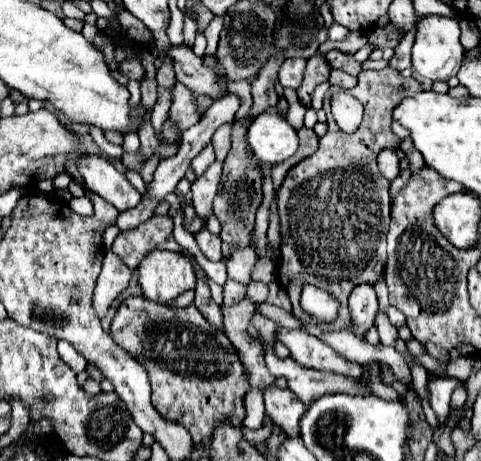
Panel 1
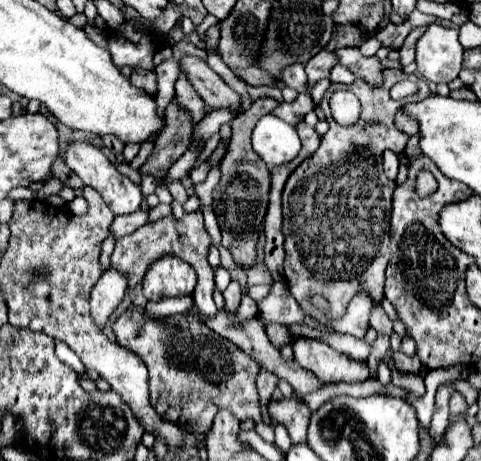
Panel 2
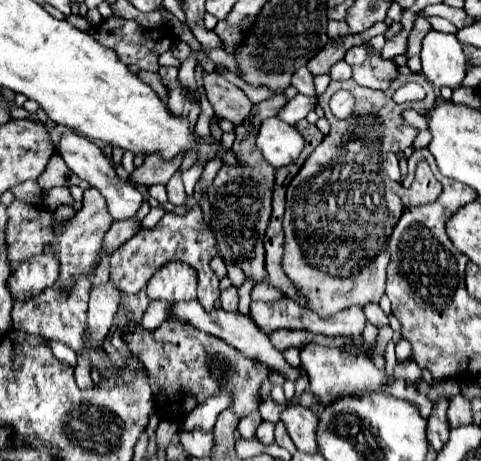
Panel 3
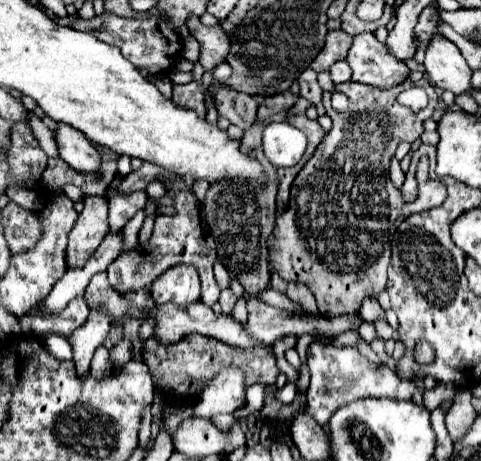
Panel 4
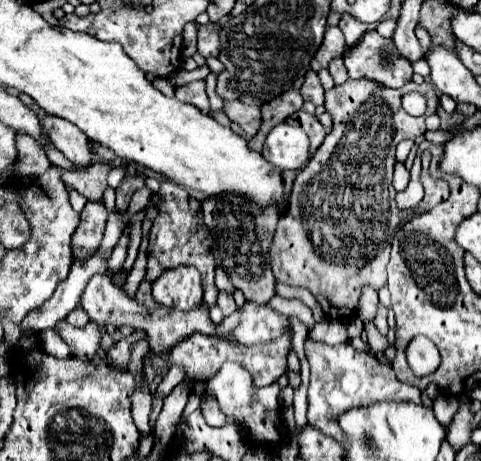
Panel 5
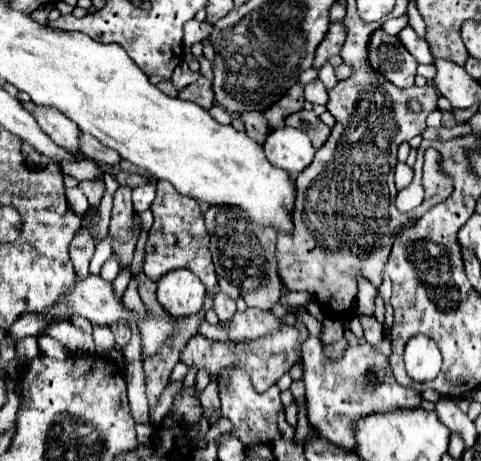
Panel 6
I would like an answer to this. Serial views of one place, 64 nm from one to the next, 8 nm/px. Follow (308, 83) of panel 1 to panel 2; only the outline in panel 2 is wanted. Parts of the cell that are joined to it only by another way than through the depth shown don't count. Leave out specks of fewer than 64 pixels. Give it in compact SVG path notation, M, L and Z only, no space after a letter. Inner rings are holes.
M322 50L318 52L308 64L306 64L306 74L308 74L308 86L312 88L320 78L328 78L330 70L338 64L338 56L336 52L330 50Z

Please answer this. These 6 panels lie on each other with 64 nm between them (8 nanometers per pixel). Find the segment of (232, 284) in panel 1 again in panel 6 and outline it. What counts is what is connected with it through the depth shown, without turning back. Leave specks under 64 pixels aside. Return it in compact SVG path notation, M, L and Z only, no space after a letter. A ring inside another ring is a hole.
M218 292L218 294L214 294L212 300L214 300L212 302L212 310L218 314L220 322L226 322L226 320L230 320L234 316L236 302L230 296L226 296L224 292Z

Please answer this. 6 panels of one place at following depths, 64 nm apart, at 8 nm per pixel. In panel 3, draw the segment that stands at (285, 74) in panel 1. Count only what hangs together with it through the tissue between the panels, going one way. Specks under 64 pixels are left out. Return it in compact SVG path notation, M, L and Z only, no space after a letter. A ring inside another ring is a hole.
M304 66L304 68L300 68L300 70L296 72L296 76L292 76L292 86L296 86L300 94L316 98L316 88L314 88L314 76L312 76L312 72L310 72L310 70L306 68L306 66Z

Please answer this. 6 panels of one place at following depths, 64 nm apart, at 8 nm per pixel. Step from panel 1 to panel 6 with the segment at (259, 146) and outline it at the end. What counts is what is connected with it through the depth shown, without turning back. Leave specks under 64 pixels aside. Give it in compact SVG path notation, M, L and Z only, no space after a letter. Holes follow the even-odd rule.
M276 128L264 142L268 160L290 174L300 174L314 160L314 146L298 128Z

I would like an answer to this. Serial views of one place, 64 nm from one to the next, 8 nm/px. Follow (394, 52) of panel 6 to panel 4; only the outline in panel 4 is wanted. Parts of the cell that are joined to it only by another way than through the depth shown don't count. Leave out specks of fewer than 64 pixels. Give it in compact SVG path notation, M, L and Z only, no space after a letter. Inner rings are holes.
M364 32L354 38L346 62L352 68L354 82L378 88L398 86L410 76L408 66L396 56L392 56L386 44L378 42L372 32Z

